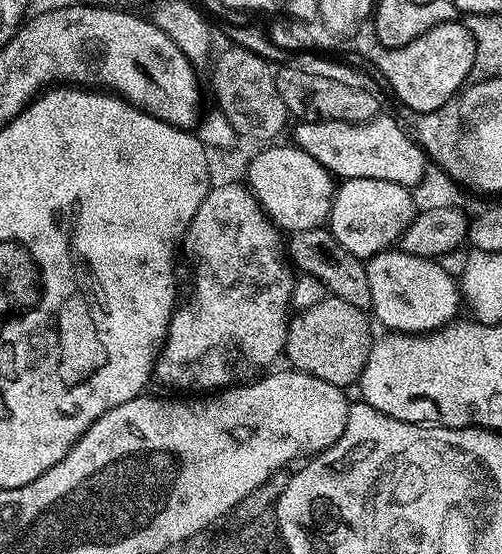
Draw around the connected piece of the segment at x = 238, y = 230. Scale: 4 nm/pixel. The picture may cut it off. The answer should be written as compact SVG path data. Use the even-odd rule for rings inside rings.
M239 182L234 185L209 187L206 198L202 198L202 206L198 206L198 214L190 222L190 226L184 231L182 252L188 255L188 264L192 267L192 297L181 303L172 314L172 322L168 327L167 338L157 356L154 369L155 379L164 385L180 390L210 390L214 392L231 383L232 376L232 352L230 348L238 350L246 361L256 366L266 366L284 353L286 334L288 333L288 321L290 319L290 305L292 303L292 286L294 281L294 269L288 259L286 240L281 229L277 228L274 221L269 218L258 198L252 193L247 183Z

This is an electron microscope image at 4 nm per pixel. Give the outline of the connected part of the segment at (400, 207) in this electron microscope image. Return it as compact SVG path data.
M354 178L343 181L335 189L332 209L326 224L349 256L356 256L362 261L391 249L399 241L401 234L416 217L418 205L412 201L407 187L378 178Z

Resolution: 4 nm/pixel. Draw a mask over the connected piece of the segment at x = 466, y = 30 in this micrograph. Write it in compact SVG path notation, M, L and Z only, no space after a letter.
M461 21L438 22L402 48L384 48L374 38L362 46L363 54L386 78L400 104L420 113L440 108L469 81L478 63L477 44L469 25Z

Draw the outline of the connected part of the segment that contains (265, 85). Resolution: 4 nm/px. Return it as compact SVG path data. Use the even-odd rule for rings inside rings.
M228 46L220 57L215 57L211 68L215 107L234 126L238 136L255 137L263 142L275 141L275 136L290 121L290 113L286 102L282 102L282 94L278 94L273 65L250 50Z

